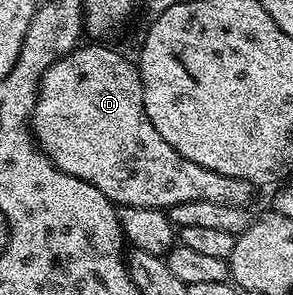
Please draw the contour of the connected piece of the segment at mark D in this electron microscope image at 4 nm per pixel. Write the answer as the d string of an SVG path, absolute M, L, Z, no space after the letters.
M93 42L90 48L79 46L69 52L59 62L55 62L43 74L41 85L37 87L37 101L31 117L31 131L38 148L60 172L83 178L91 182L95 190L107 194L111 203L127 206L147 206L168 210L183 202L216 202L218 206L252 205L255 185L239 178L227 178L227 174L215 174L183 158L163 139L163 134L151 126L147 110L143 106L143 86L141 74L136 63L120 56L113 48L104 48L104 43Z

